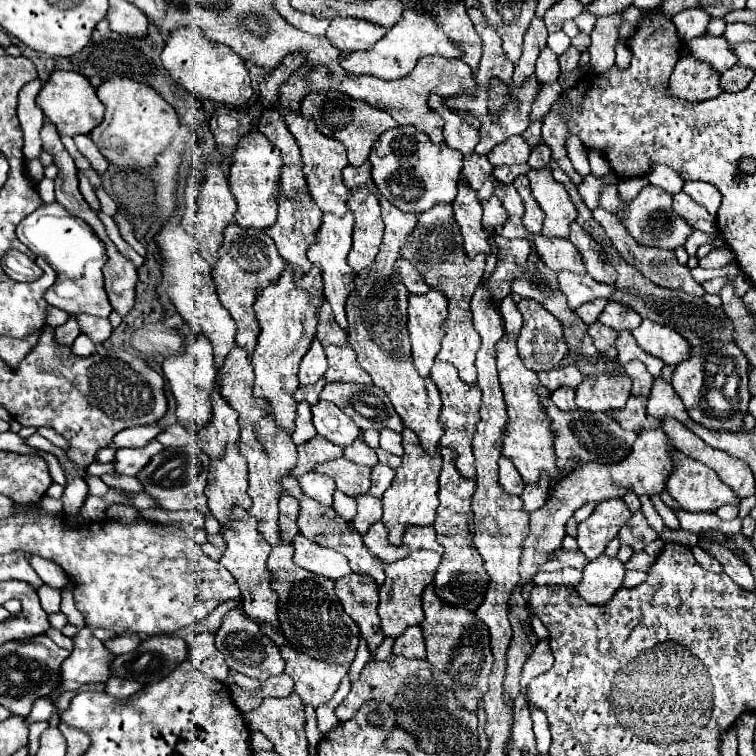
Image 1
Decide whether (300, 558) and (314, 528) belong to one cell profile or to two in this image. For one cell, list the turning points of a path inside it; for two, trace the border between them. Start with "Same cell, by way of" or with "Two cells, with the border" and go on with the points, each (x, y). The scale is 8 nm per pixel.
Two cells, with the border (300, 534), (303, 534), (309, 541), (321, 547), (342, 553), (347, 558), (352, 572)

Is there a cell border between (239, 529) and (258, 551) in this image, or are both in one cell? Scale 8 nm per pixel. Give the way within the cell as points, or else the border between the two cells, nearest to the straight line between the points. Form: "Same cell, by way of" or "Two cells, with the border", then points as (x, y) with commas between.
Same cell, by way of (249, 542)

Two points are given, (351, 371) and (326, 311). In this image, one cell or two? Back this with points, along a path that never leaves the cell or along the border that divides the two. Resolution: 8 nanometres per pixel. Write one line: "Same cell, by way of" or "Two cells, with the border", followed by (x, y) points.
Two cells, with the border (324, 348), (331, 345), (336, 345), (337, 347), (344, 347), (348, 344)

